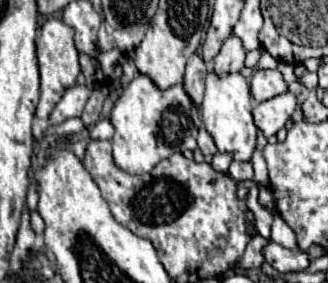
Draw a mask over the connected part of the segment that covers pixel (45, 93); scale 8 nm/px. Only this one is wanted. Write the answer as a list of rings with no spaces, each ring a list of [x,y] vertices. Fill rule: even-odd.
[[[48,19],[48,23],[42,25],[40,37],[36,39],[36,57],[40,67],[40,103],[36,109],[36,117],[48,119],[56,103],[62,99],[66,87],[76,85],[76,77],[80,73],[78,51],[74,47],[74,33],[62,19]]]

